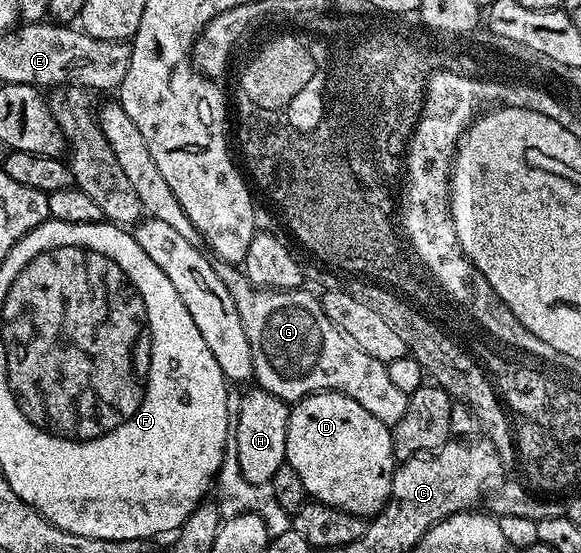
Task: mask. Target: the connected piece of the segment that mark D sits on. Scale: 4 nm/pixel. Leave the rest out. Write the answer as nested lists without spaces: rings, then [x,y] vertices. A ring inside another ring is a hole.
[[[316,392],[291,405],[286,426],[287,464],[298,470],[309,497],[341,508],[355,516],[371,518],[388,505],[398,463],[392,449],[392,430],[378,422],[370,410],[341,392]]]

